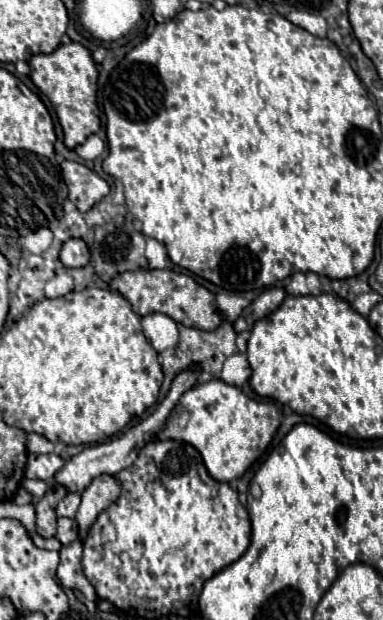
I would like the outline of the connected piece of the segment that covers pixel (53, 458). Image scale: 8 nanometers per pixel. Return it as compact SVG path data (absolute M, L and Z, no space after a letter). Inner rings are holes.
M30 454L26 464L26 478L50 480L62 466L64 460L58 454Z

